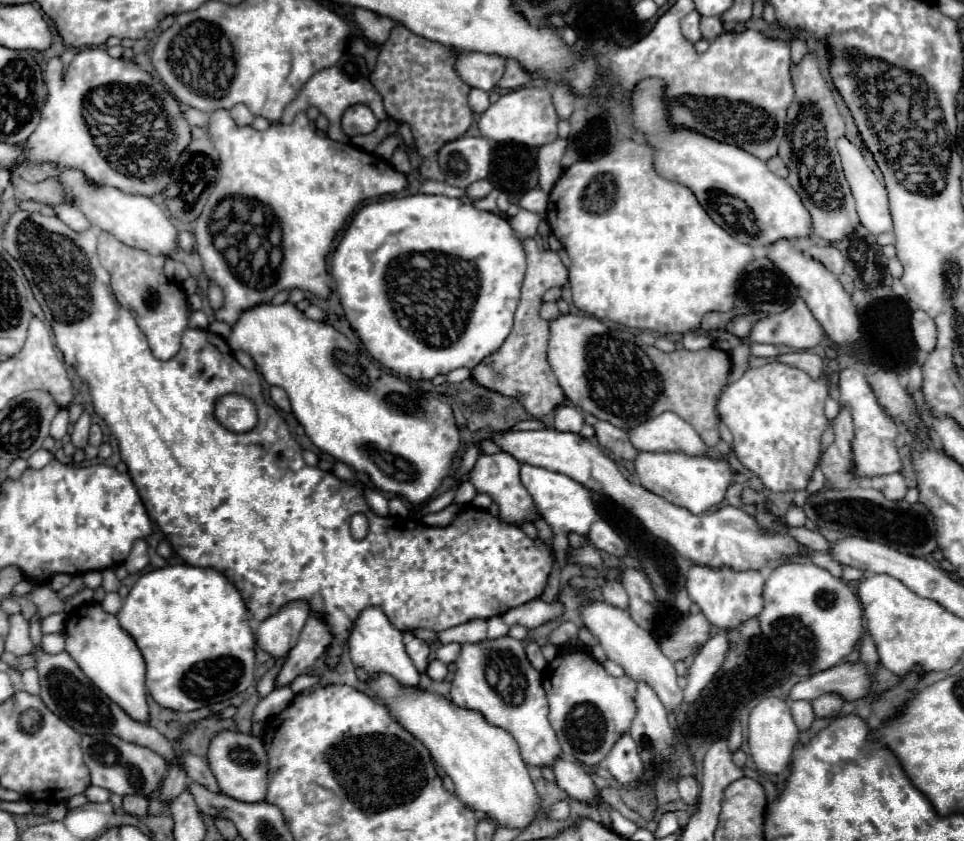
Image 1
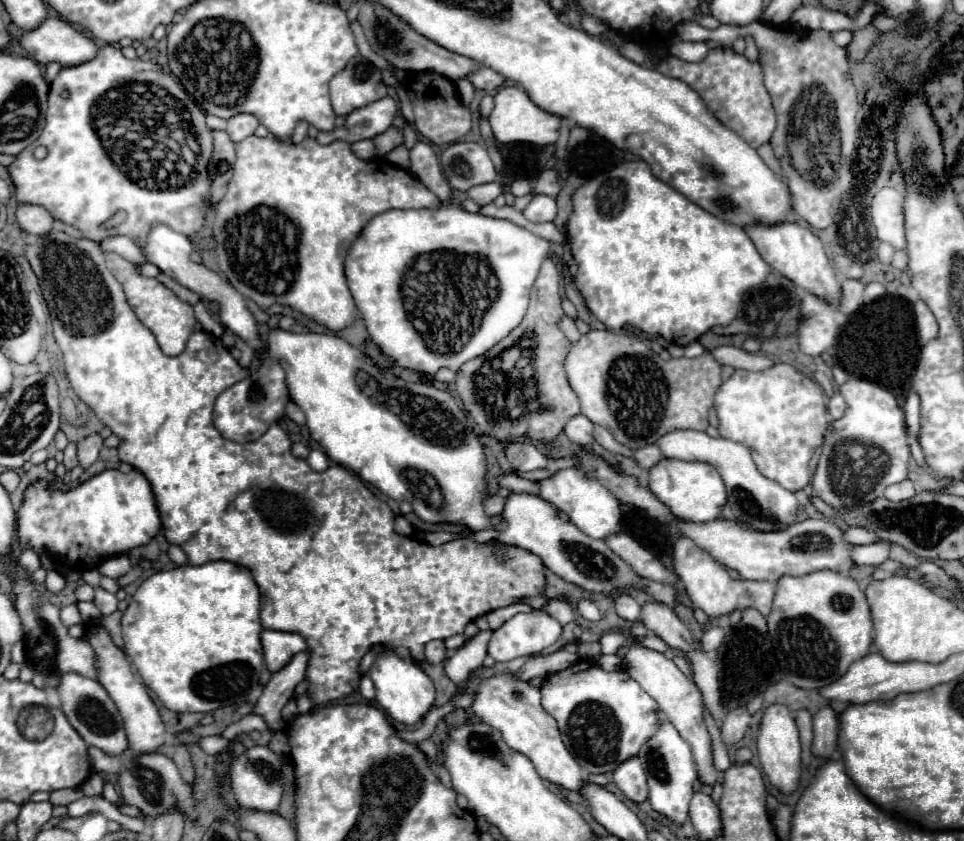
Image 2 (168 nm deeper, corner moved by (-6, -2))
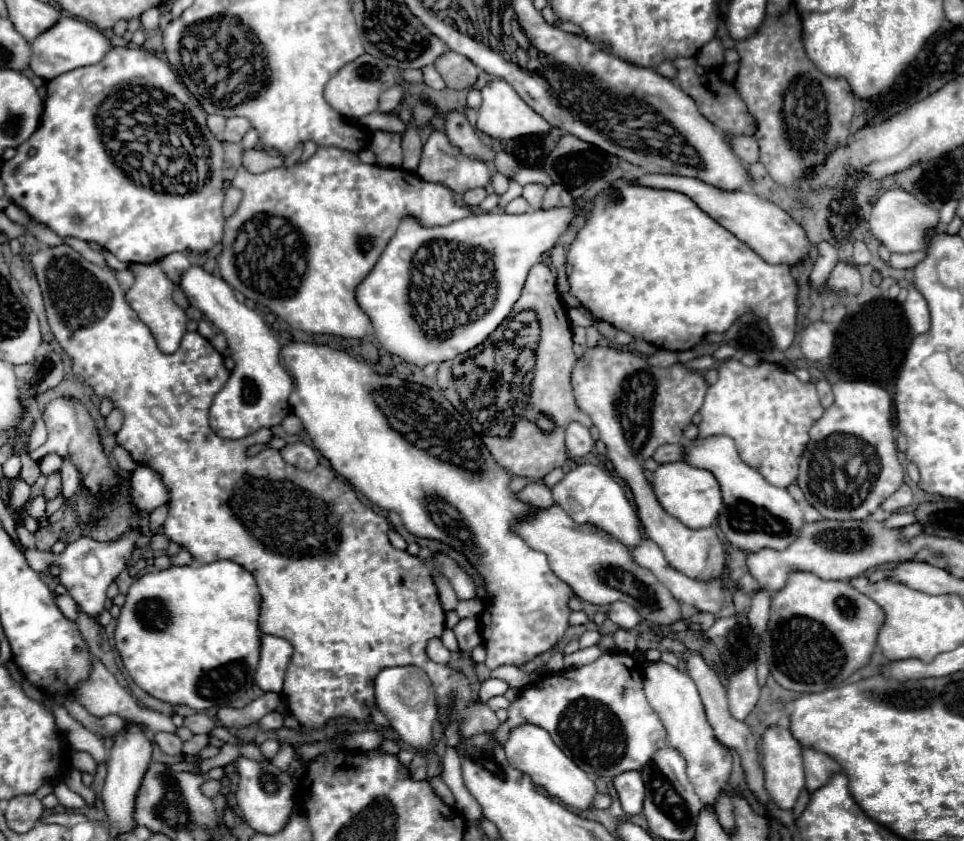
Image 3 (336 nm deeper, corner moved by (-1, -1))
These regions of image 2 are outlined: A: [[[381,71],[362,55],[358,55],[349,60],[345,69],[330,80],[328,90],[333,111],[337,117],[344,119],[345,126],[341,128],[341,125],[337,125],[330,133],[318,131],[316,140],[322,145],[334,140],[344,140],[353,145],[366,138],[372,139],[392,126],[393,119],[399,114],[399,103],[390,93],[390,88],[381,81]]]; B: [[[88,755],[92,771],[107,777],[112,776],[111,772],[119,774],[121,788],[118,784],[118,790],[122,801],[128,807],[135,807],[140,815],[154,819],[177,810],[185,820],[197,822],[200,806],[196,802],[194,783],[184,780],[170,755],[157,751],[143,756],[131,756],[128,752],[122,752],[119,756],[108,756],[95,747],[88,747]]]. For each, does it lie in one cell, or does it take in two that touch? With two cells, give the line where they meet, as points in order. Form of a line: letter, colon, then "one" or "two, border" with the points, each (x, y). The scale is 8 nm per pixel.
A: two, border (390, 93), (354, 109), (343, 118)
B: one

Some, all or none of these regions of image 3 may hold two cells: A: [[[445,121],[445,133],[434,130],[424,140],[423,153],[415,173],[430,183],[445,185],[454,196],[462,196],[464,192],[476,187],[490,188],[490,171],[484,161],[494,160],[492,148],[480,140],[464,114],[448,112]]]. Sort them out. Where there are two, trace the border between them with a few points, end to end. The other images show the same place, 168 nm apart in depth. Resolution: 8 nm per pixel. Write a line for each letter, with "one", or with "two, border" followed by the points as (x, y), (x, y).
A: two, border (445, 133), (465, 154), (472, 158), (480, 158), (483, 161)

